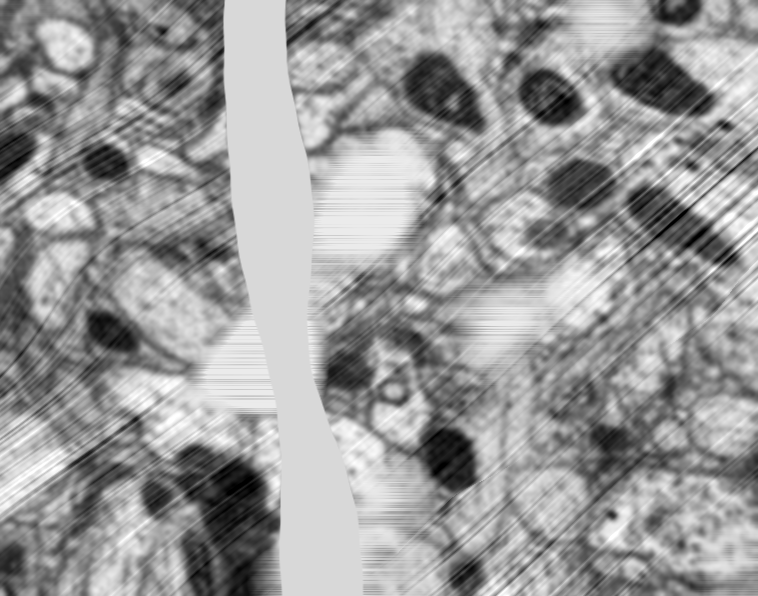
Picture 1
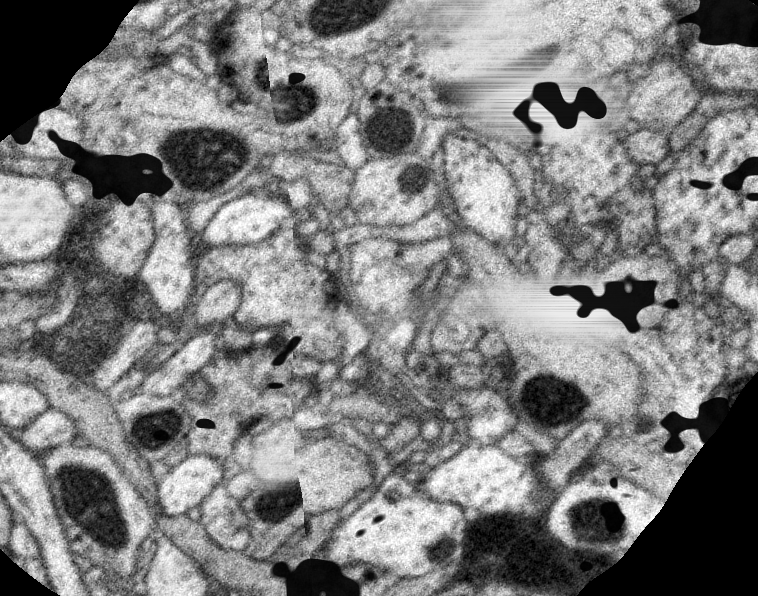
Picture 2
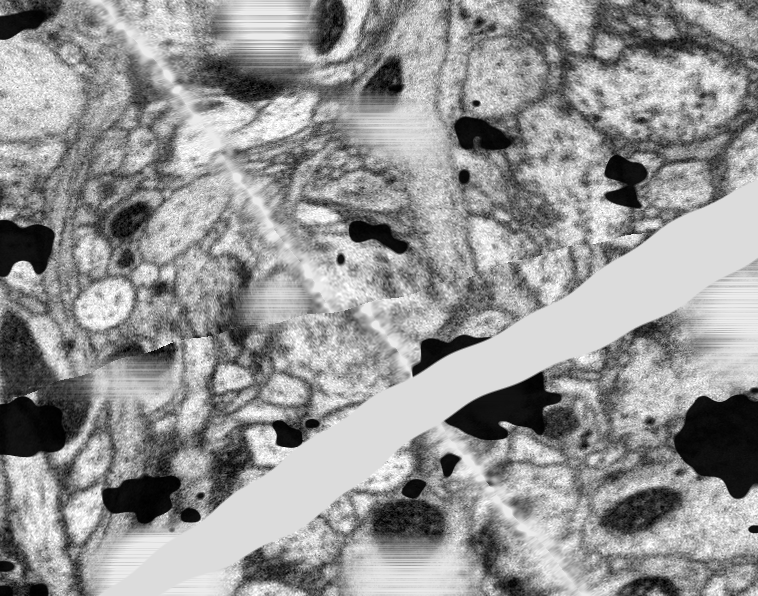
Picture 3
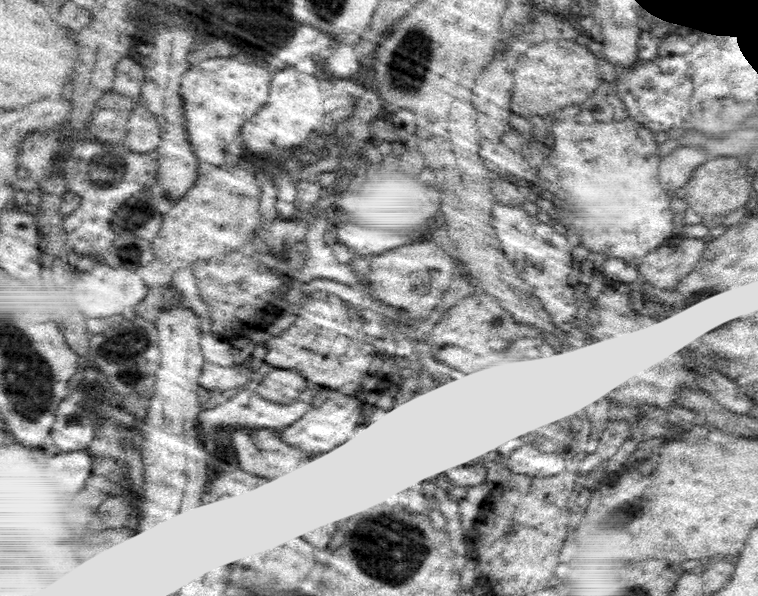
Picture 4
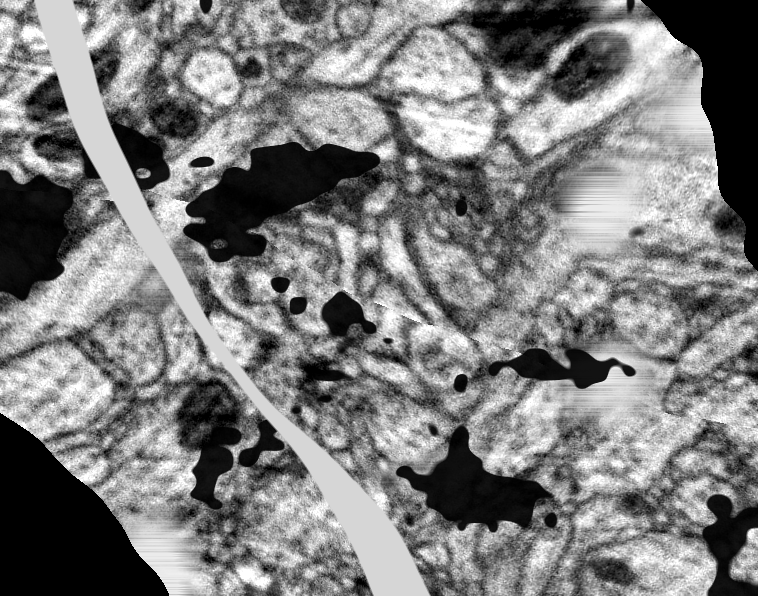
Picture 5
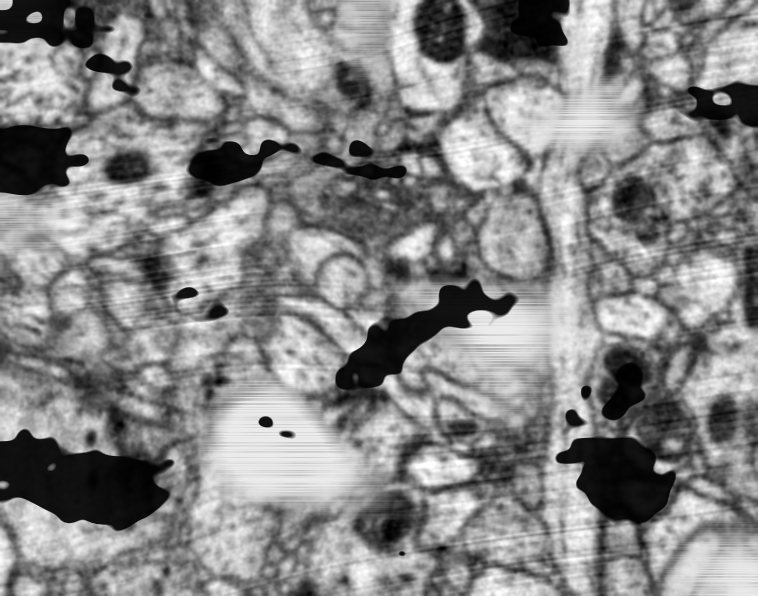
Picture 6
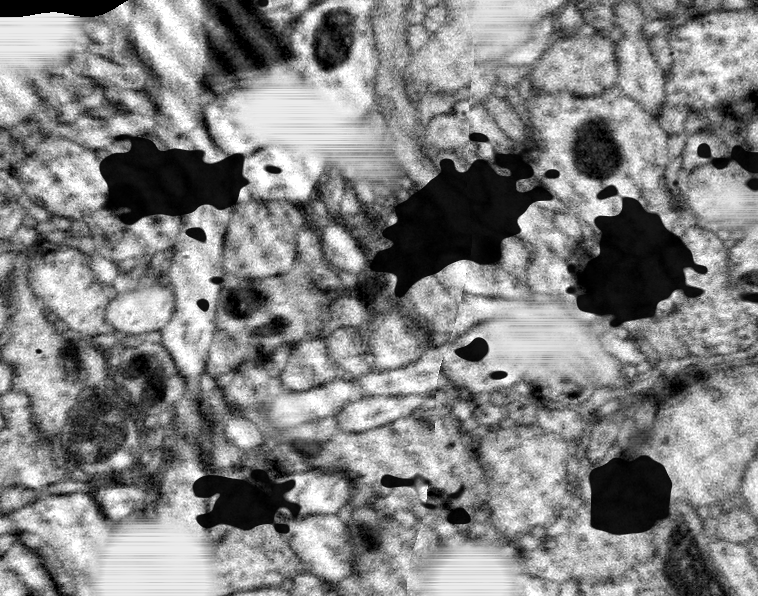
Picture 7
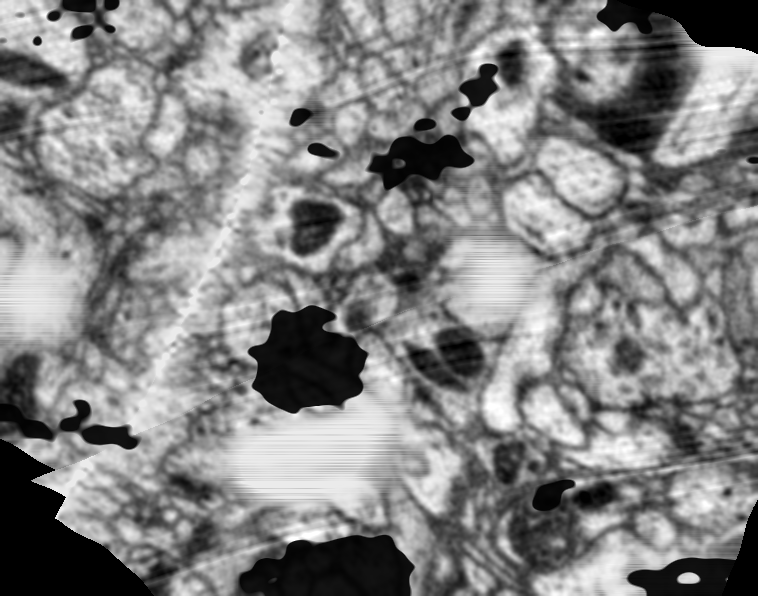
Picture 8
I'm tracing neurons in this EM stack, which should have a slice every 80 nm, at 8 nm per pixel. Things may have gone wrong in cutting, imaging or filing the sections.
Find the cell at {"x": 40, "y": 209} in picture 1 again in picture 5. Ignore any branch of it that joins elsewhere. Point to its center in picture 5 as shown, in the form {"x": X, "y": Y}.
{"x": 206, "y": 70}

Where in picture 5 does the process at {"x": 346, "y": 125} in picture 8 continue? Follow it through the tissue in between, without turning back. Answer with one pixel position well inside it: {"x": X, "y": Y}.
{"x": 586, "y": 292}

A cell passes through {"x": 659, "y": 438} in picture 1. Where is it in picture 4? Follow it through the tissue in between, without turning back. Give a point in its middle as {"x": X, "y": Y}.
{"x": 676, "y": 168}

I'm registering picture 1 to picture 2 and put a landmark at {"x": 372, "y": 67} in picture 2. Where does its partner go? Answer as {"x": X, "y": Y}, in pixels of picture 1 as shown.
{"x": 628, "y": 137}

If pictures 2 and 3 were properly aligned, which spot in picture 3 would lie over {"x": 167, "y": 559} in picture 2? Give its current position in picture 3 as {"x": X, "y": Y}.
{"x": 29, "y": 284}

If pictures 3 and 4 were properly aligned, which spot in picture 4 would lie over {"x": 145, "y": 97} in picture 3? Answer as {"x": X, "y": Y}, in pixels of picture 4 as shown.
{"x": 137, "y": 57}

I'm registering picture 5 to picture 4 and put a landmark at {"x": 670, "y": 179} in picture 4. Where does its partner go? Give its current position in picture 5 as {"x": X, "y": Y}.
{"x": 677, "y": 463}

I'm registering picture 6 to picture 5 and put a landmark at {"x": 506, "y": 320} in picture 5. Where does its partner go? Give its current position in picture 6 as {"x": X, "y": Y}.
{"x": 295, "y": 197}

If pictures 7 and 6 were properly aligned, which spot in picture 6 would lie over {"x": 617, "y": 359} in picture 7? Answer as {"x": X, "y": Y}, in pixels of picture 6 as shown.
{"x": 155, "y": 353}

